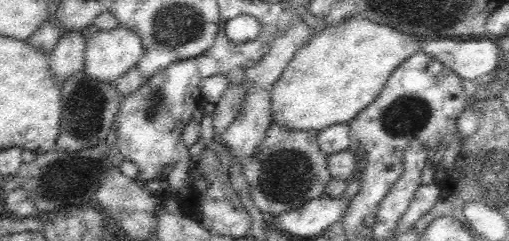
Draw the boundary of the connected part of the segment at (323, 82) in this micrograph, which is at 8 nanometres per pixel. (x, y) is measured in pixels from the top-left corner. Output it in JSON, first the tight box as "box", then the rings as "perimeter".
{"box":[271,19,420,131],"perimeter":[[[343,19],[319,33],[314,33],[301,46],[271,86],[271,115],[275,125],[291,131],[321,131],[326,127],[349,123],[363,108],[379,95],[396,67],[411,54],[420,51],[419,41],[393,27],[373,23],[369,19]]]}

